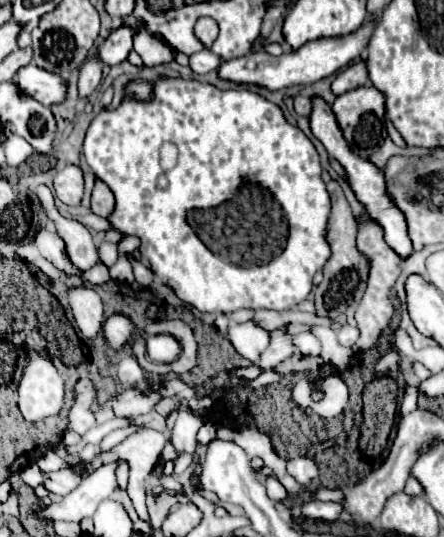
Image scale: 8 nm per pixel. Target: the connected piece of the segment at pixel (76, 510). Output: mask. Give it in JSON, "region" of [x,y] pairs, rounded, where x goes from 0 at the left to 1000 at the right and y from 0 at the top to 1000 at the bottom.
{"region":[[[264,855],[227,866],[218,877],[196,885],[182,896],[182,903],[169,914],[160,914],[160,922],[128,929],[119,940],[106,940],[88,955],[88,963],[119,966],[119,970],[182,970],[187,963],[209,963],[214,944],[232,929],[245,929],[268,907],[259,881],[273,862],[286,862],[286,858]]]}

